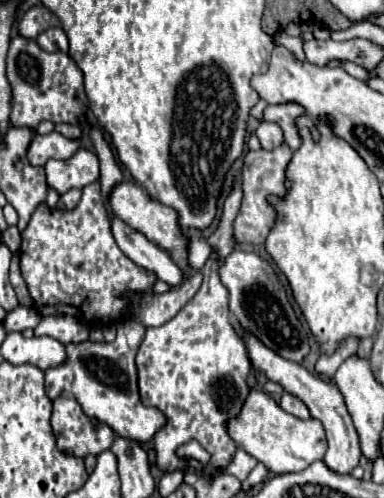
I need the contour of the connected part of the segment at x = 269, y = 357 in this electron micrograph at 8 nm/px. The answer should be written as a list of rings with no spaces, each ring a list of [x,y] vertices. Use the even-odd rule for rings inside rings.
[[[241,330],[241,336],[243,336],[243,342],[247,346],[247,358],[251,360],[251,366],[255,372],[263,372],[271,382],[277,382],[283,386],[285,392],[297,396],[299,400],[303,400],[311,412],[313,418],[317,418],[325,432],[327,432],[327,440],[329,440],[329,450],[323,458],[323,462],[339,472],[339,474],[347,474],[351,472],[357,464],[359,464],[359,456],[361,456],[361,448],[359,448],[359,436],[357,436],[357,430],[351,422],[351,416],[345,408],[345,402],[343,402],[343,396],[339,394],[337,386],[325,382],[323,378],[311,374],[309,370],[305,370],[301,364],[297,362],[291,362],[291,360],[285,360],[281,358],[279,354],[275,354],[271,348],[267,348],[263,342],[259,342],[259,338],[255,338],[253,334]]]

